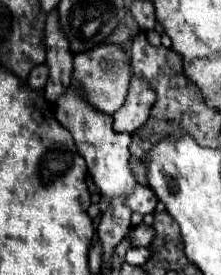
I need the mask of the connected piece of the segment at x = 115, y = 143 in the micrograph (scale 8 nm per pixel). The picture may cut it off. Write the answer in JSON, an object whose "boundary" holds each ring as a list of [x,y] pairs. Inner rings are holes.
{"boundary":[[[69,87],[65,95],[55,105],[55,119],[73,135],[75,147],[79,155],[87,161],[87,169],[93,177],[93,183],[97,185],[99,193],[107,197],[109,201],[113,199],[125,199],[131,211],[137,211],[141,215],[153,213],[157,207],[157,195],[153,193],[151,187],[141,185],[133,171],[131,171],[131,135],[125,133],[115,133],[113,131],[113,117],[111,115],[101,115],[101,111],[93,111],[83,97],[77,93],[77,89]]]}

